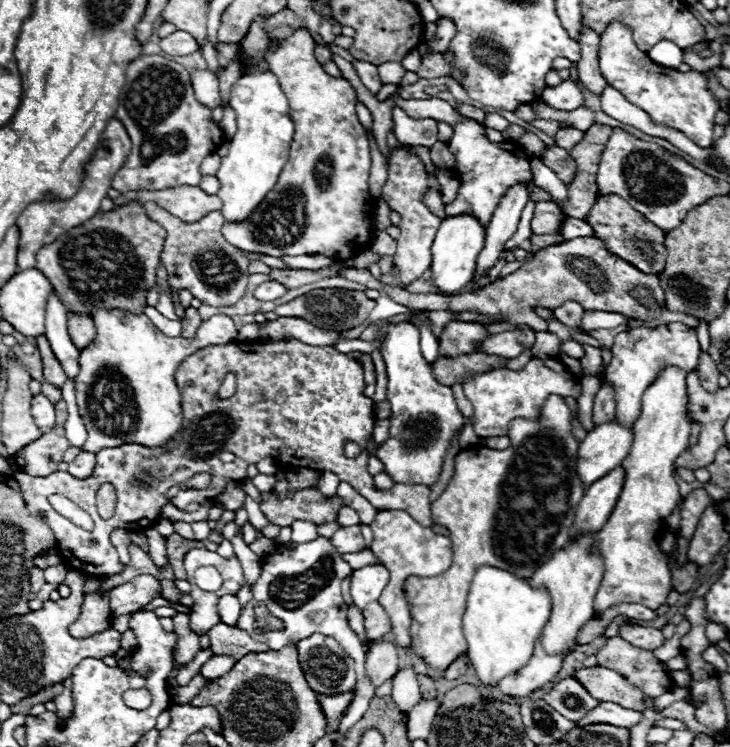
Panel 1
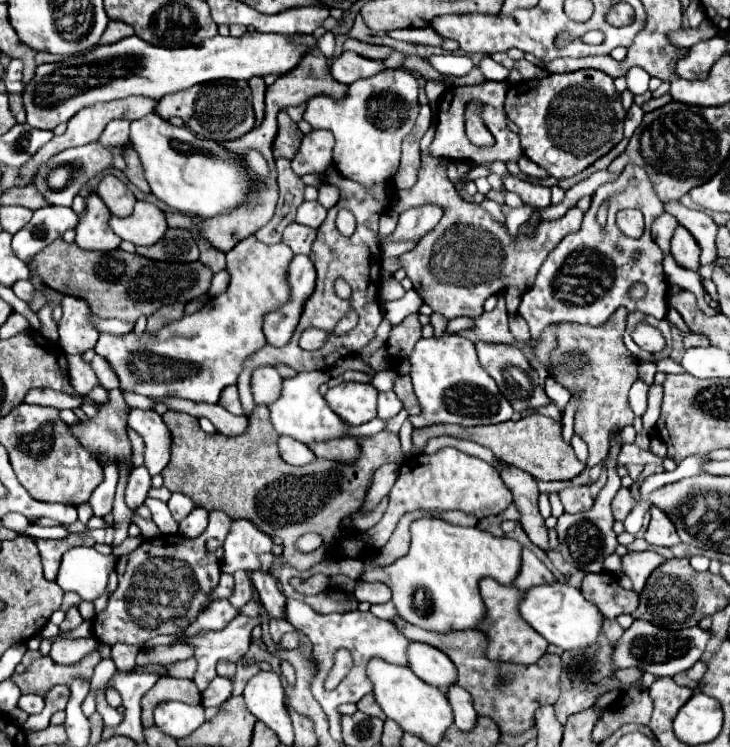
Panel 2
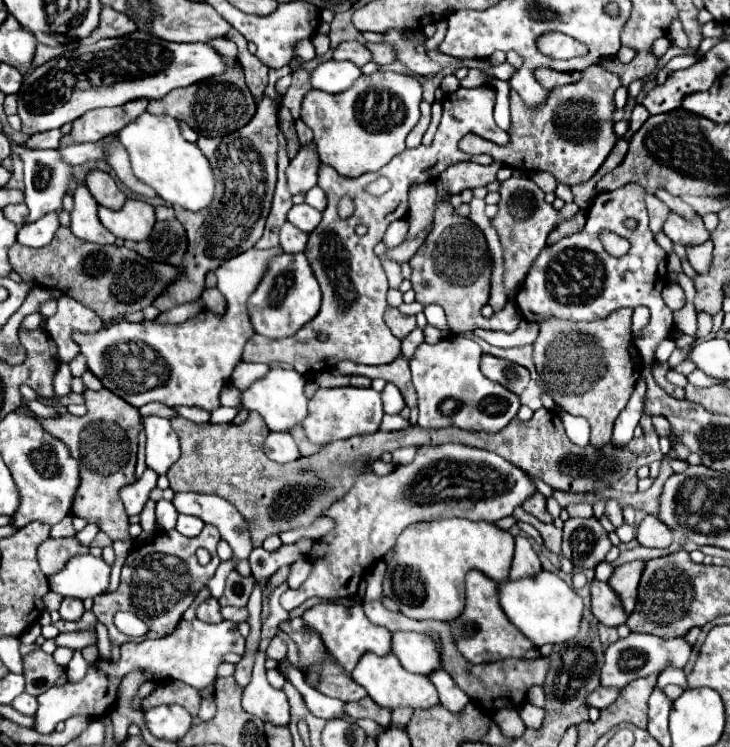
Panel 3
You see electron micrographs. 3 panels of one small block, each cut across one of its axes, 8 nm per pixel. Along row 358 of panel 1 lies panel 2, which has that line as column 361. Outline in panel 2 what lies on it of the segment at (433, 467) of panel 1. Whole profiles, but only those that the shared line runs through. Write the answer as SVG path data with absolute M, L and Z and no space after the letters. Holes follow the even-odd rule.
M342 382L330 388L324 396L332 412L336 412L348 426L360 426L376 418L378 390L372 384Z

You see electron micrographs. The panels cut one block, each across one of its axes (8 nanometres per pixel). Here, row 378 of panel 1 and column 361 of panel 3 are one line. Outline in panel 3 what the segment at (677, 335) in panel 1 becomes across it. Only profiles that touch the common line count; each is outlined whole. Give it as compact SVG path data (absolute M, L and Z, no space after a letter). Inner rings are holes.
M322 602L322 604L316 604L314 608L306 610L304 612L304 622L314 628L324 644L326 644L326 650L330 656L334 656L338 660L340 666L344 666L346 672L352 672L356 662L360 660L360 656L364 652L374 652L378 656L386 656L390 654L390 648L392 648L392 634L376 624L372 624L364 610L362 610L362 604L354 604L354 606L344 606L344 604L334 604L334 602Z

